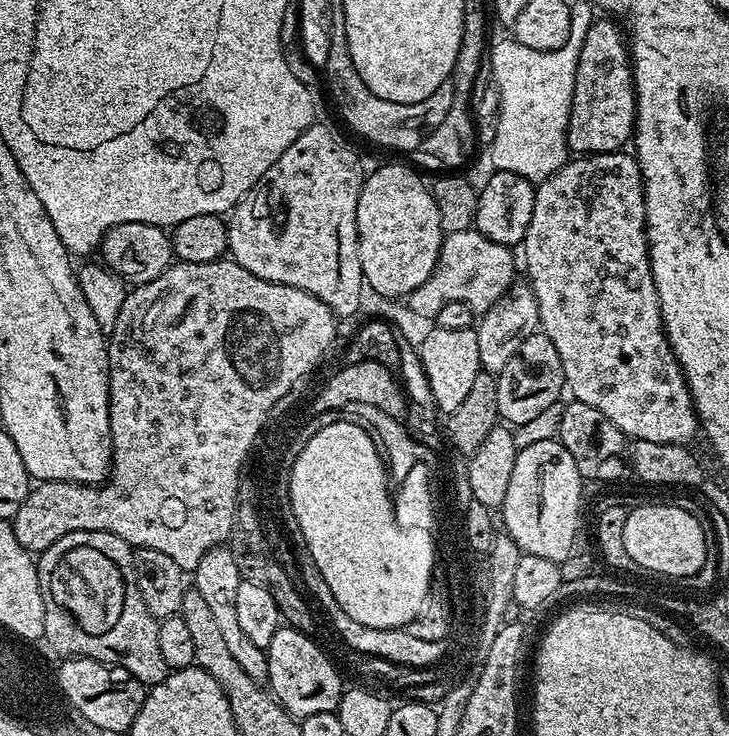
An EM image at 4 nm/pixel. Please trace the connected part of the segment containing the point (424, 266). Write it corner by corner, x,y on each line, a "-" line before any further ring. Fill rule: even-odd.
384,164
377,172
369,171
360,188
356,211
360,265
364,271
365,285
371,291
373,288
380,296
411,296
415,288
430,278
436,260
440,257
440,246
446,233
438,218
438,206
432,197
432,189
420,181
421,173
416,172
411,172
404,164

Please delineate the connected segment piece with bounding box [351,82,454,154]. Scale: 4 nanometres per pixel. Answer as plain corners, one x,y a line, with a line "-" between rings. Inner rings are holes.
445,82
430,94
421,104
395,104
378,98
378,94
370,93
368,108
356,108
356,125
351,131
360,135
362,139
377,144
380,148
393,148
396,152
415,153
423,144
426,137
438,126
442,126
442,118
446,118
452,105
454,88
451,83

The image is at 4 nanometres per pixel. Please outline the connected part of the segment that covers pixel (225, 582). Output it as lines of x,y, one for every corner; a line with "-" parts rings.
221,546
205,552
202,562
198,562
198,566
194,569
194,576
196,576
194,591
202,594
202,599
205,600
209,610
212,611
234,662
238,662
238,666
242,666
242,670
246,670
246,674
250,674
250,678
255,684
267,685
268,653
265,649
254,646
254,642
250,642
250,638
246,638
246,633
242,631
242,626
238,622
238,613
234,610
234,605
238,603
238,586
241,576
230,548

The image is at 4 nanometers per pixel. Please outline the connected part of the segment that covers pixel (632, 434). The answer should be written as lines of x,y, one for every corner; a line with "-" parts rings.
621,150
618,152
597,152
595,154
584,154
579,158
569,159
567,164
563,164
559,170
552,176
547,176
544,180
539,181
535,185
536,197
534,198
534,214
530,214
530,226
526,230
522,241
522,249
524,248
524,260
522,256
522,264
528,267
527,283
530,285
533,294
536,295
538,302
538,314
540,315
540,328
550,338
550,342
554,342
554,350
558,350
558,358
562,362
562,370
564,371
564,383
572,400
582,402
586,406
594,406
594,410
598,410
598,414
606,414
606,418
610,418
610,422
614,422
614,426
618,426
618,430
624,432
625,437
632,440
645,440
646,442
662,442
663,444
682,444
687,445
688,440
692,440
698,436
698,421
696,419
696,407
692,405
692,395
688,389
688,383
684,377
684,372
680,369
680,364
676,361
674,350
668,341
668,335
664,333
664,323
662,322
662,314
658,306
658,290
654,286
654,278
652,277
652,267
650,266
650,258
648,257
648,230
644,227
646,222
646,206
644,205
644,179
640,173
640,167
636,161
635,155
631,151

